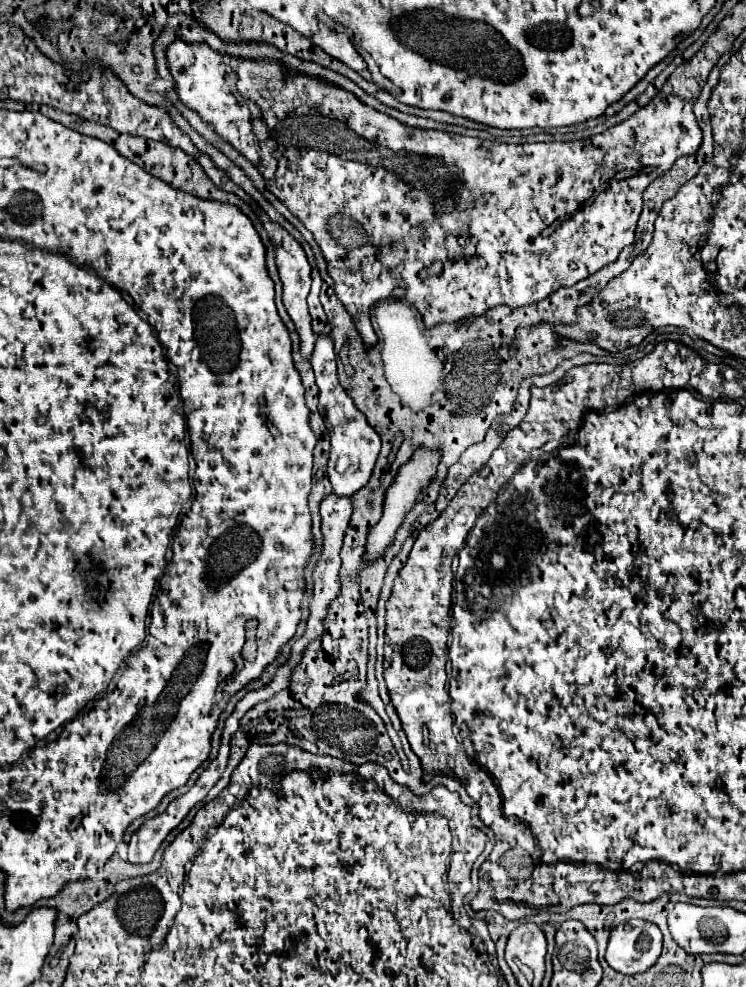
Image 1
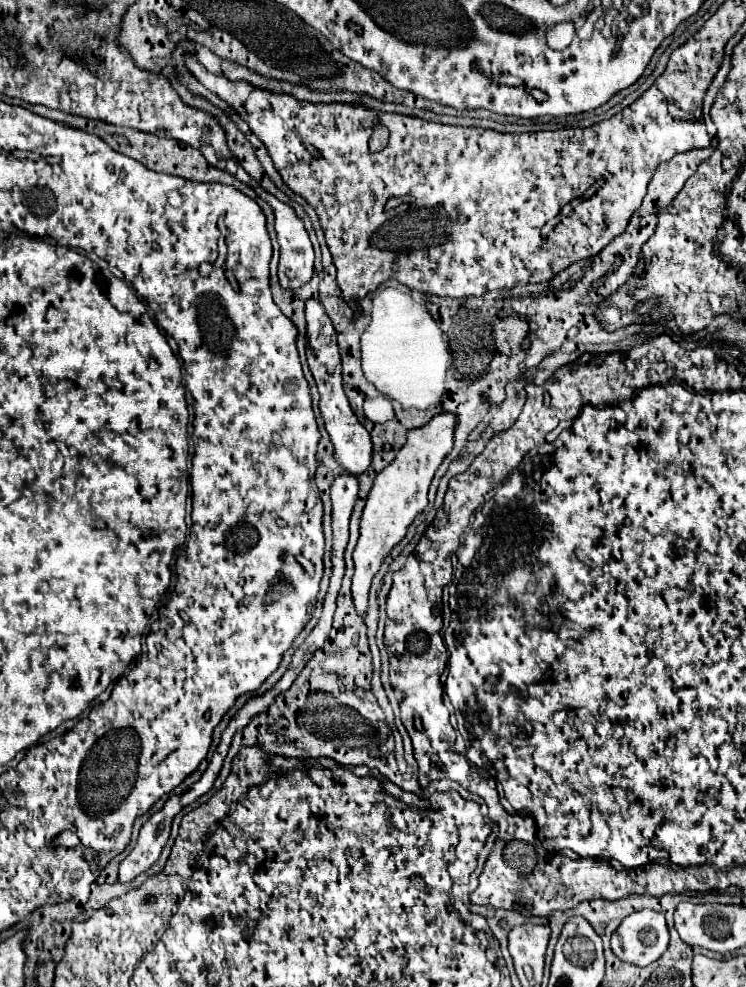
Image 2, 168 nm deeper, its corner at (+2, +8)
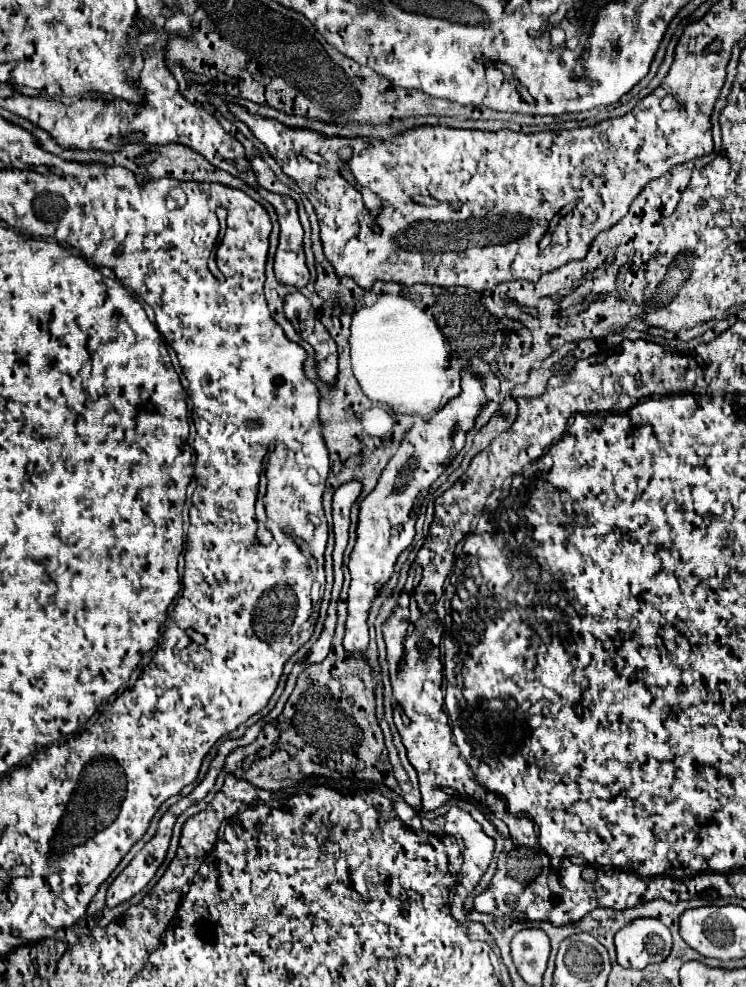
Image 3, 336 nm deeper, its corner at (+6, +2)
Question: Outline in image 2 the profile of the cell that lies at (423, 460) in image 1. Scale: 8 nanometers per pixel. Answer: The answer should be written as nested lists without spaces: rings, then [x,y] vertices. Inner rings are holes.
[[[451,413],[435,415],[427,425],[411,429],[407,433],[407,443],[399,449],[395,461],[385,467],[377,477],[369,491],[363,515],[361,515],[361,535],[357,547],[353,551],[355,575],[353,575],[353,603],[359,617],[367,613],[367,593],[371,587],[371,579],[377,575],[381,563],[391,553],[395,545],[403,541],[407,535],[407,527],[415,521],[415,517],[427,507],[427,491],[431,479],[443,459],[453,449],[453,433],[457,419]]]

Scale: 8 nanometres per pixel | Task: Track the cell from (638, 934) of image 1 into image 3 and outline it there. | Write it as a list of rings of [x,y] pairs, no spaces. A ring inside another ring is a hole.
[[[635,919],[623,929],[615,933],[615,947],[617,947],[617,963],[621,967],[643,969],[649,963],[663,961],[671,951],[671,933],[669,929],[657,919]]]

